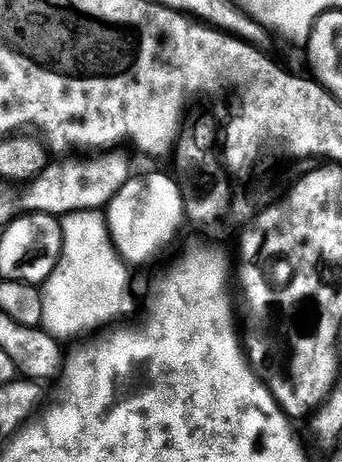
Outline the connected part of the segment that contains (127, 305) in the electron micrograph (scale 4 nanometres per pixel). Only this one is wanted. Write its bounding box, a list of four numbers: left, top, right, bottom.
[41,209,134,333]

